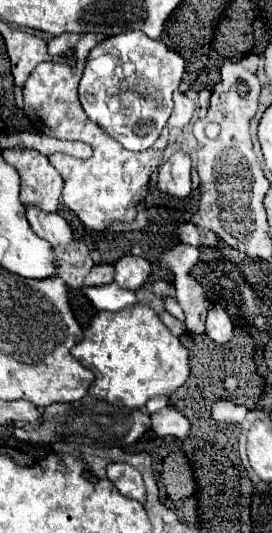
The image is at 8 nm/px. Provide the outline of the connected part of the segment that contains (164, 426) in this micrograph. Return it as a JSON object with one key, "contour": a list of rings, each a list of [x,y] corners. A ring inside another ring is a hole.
{"contour":[[[164,407],[154,413],[154,433],[162,437],[172,435],[178,439],[186,439],[190,433],[190,421],[174,407]]]}

